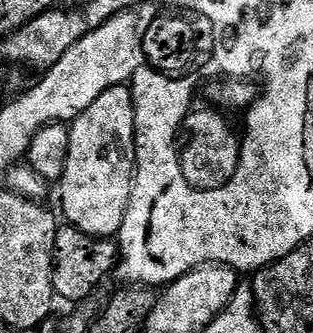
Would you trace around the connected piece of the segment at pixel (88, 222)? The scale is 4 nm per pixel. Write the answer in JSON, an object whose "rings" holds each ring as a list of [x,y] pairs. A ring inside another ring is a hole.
{"rings":[[[127,84],[110,87],[82,111],[70,125],[70,155],[66,159],[64,178],[58,183],[63,220],[91,237],[115,238],[119,234],[132,194],[132,178],[136,171],[136,132],[134,131],[134,99]]]}

